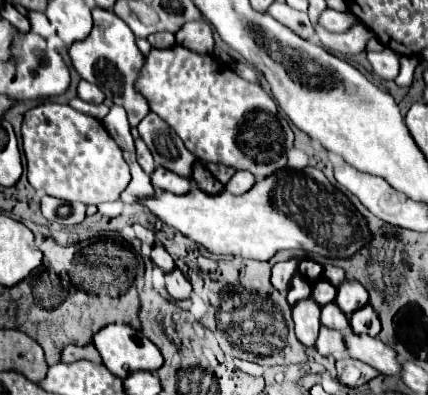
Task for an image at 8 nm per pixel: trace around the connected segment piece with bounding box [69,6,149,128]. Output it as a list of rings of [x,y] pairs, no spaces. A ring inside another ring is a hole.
[[[95,6],[91,14],[93,14],[93,30],[89,38],[69,48],[71,64],[83,80],[97,84],[103,90],[103,94],[109,100],[113,100],[113,104],[123,106],[127,112],[129,126],[135,128],[149,112],[149,106],[145,106],[145,98],[139,98],[139,94],[133,90],[133,82],[143,62],[143,54],[135,46],[135,36],[129,30],[127,22],[121,20],[113,10],[103,10]]]

